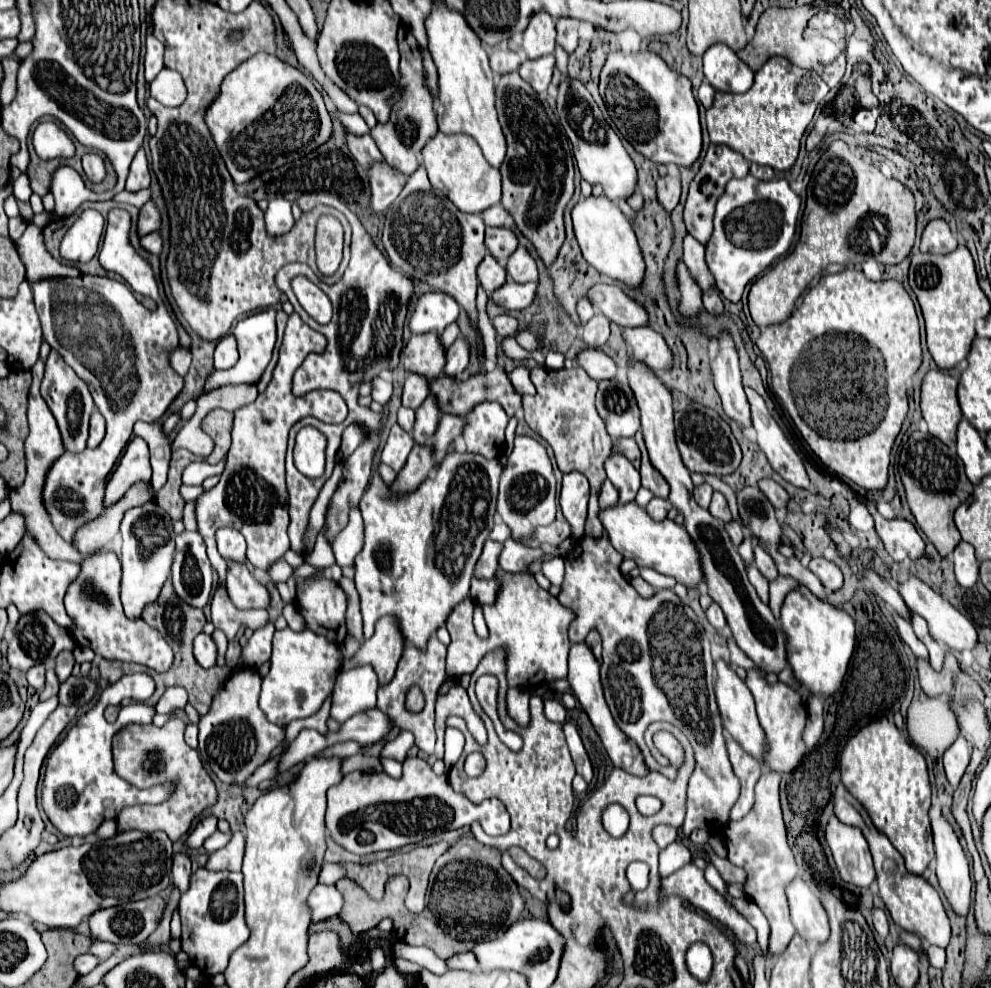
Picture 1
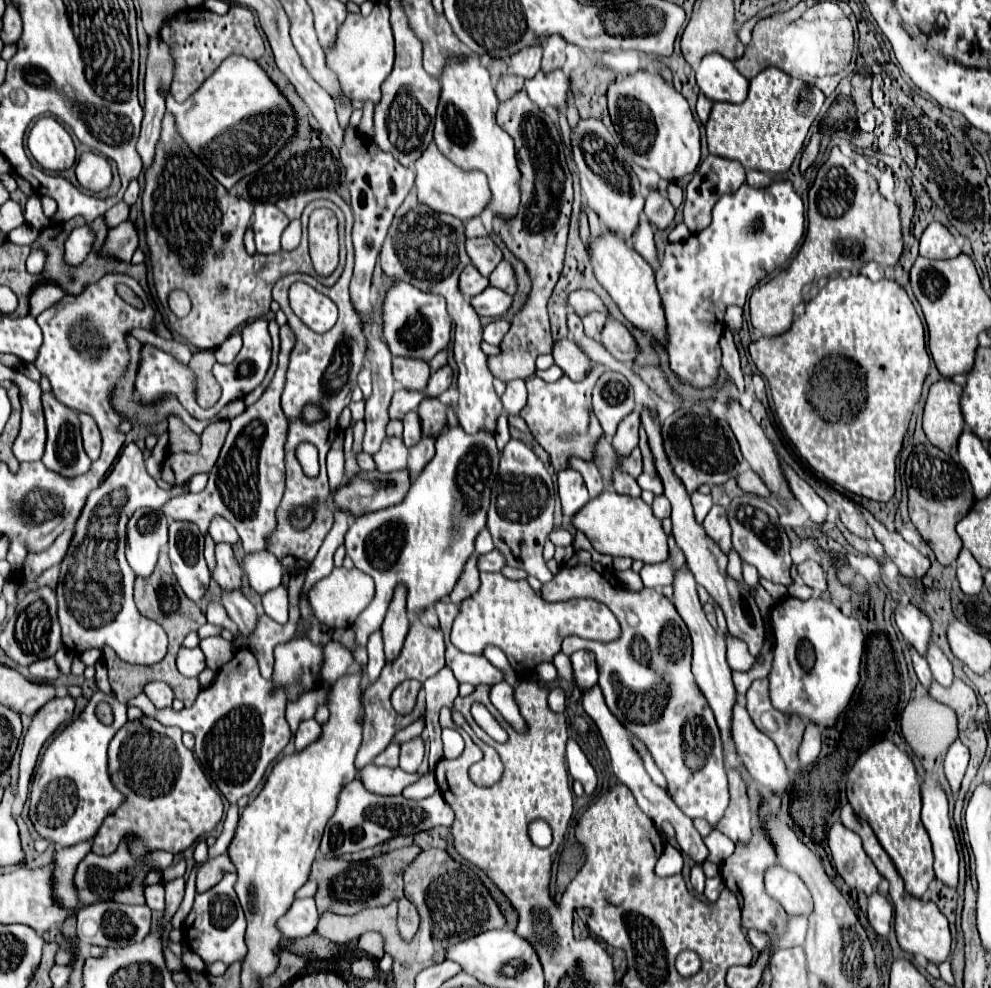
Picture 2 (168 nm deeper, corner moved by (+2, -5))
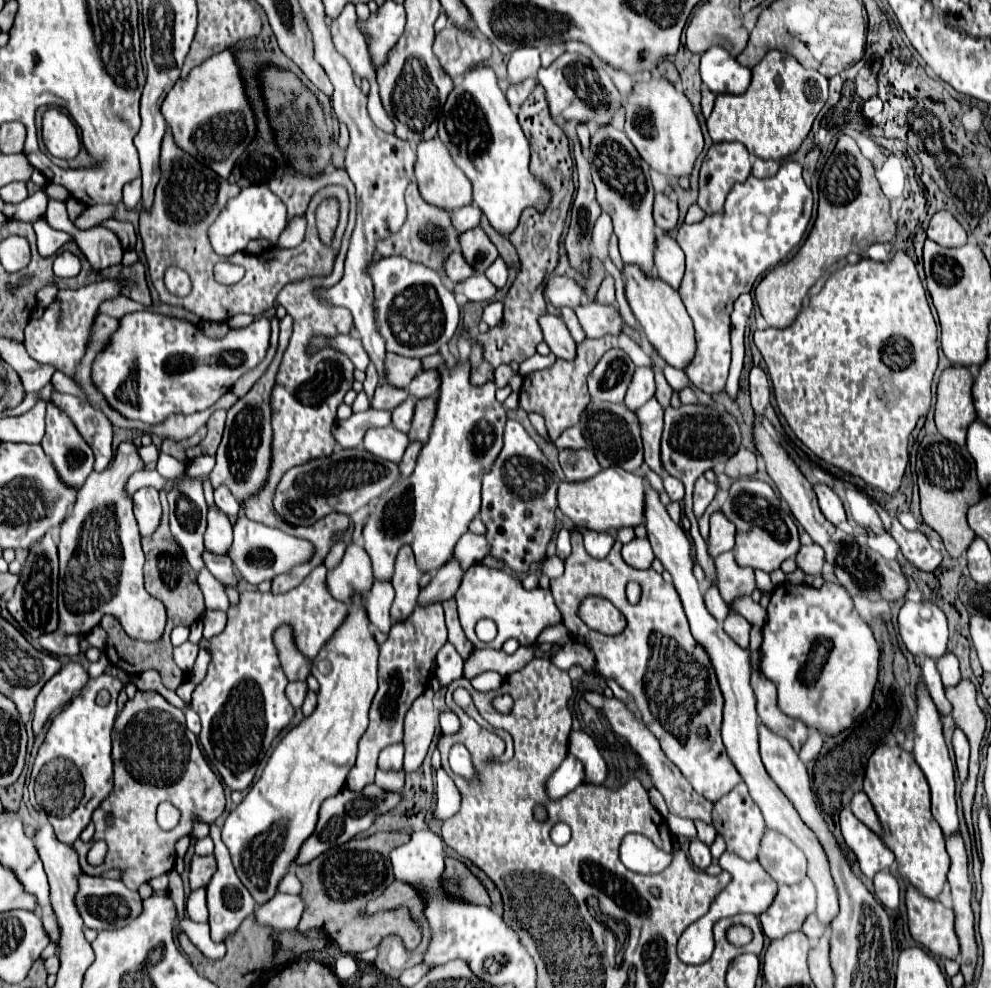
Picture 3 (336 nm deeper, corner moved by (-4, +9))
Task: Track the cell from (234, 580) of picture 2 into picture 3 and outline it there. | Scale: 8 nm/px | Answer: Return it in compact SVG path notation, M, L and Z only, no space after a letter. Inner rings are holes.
M208 507L206 515L206 533L204 533L204 547L210 549L212 553L222 553L226 555L226 549L230 547L232 541L232 523L230 519L216 507Z

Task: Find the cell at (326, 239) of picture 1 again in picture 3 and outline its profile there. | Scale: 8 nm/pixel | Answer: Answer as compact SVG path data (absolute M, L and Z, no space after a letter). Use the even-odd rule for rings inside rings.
M326 199L316 211L316 223L318 223L320 239L330 241L332 235L334 235L336 225L338 225L338 201Z

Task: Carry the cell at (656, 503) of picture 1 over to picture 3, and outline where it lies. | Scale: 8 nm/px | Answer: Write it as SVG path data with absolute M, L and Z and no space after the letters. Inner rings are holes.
M664 475L664 489L666 489L666 493L670 495L672 501L682 501L682 497L684 497L682 481L678 481L678 479L670 477L670 475Z

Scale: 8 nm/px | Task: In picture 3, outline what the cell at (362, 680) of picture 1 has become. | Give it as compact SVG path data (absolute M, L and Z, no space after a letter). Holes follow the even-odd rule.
M374 579L374 585L366 597L366 609L368 609L370 621L384 633L388 633L392 627L392 621L390 621L392 599L394 599L392 583Z

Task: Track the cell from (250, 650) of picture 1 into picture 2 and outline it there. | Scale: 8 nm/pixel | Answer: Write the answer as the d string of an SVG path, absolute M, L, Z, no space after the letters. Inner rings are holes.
M242 591L222 593L222 605L228 611L228 617L238 625L242 635L242 647L250 647L250 637L258 625L258 613L254 605L242 595Z

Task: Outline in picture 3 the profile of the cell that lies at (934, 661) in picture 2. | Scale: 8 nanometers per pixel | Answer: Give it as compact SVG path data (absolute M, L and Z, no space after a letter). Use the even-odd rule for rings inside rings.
M946 653L946 657L942 657L942 661L938 663L938 671L942 675L942 683L944 687L952 687L960 683L960 669L958 669L958 659L952 653Z

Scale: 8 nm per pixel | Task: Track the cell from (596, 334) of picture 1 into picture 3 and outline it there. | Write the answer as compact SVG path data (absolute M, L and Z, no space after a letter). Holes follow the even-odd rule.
M606 275L606 279L602 281L600 291L598 291L598 301L604 305L614 303L614 277L612 275Z

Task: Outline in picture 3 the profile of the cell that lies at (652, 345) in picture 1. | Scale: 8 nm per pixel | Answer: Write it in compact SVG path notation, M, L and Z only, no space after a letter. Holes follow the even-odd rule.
M582 303L574 311L586 337L602 337L606 333L616 337L622 331L622 319L610 305L606 307L600 303Z

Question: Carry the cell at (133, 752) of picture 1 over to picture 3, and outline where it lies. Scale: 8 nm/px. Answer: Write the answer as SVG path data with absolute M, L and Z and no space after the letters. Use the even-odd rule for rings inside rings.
M136 691L116 717L112 731L112 761L114 789L92 813L92 821L96 825L94 839L90 843L74 841L72 847L76 849L80 867L86 875L102 875L104 871L118 869L122 871L124 885L138 891L142 883L148 883L174 867L174 843L180 837L190 835L196 817L204 823L216 821L216 817L224 811L226 797L220 778L200 753L196 735L186 727L184 711L174 709L154 691ZM162 801L170 801L182 813L180 823L172 831L162 831L156 823L156 807ZM106 813L114 815L112 827L104 821ZM100 839L108 843L108 855L100 867L92 867L86 863L86 853L90 845Z

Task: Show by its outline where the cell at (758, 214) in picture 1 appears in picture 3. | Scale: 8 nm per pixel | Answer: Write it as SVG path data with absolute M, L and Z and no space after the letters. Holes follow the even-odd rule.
M796 161L782 163L778 173L770 179L756 179L750 175L746 183L734 185L734 189L728 193L726 203L724 203L724 213L708 215L700 223L688 225L684 223L678 229L678 245L682 247L686 255L686 273L680 285L680 297L684 301L684 307L688 309L688 315L694 321L696 329L696 343L698 343L698 353L694 357L694 363L690 363L690 369L686 369L686 375L692 379L692 383L710 395L722 393L730 369L730 313L732 305L742 293L750 293L754 287L756 279L766 273L768 269L776 267L786 255L802 241L804 231L808 227L812 215L812 191L806 187L802 179L802 167ZM764 215L768 219L766 227L760 227L760 223L754 223L756 217Z

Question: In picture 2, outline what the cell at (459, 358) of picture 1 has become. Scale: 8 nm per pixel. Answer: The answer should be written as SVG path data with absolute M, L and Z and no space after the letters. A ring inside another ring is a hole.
M444 365L444 367L440 367L438 371L434 371L434 373L430 375L430 381L428 381L428 387L426 387L424 393L426 393L428 397L438 397L440 393L444 393L444 391L450 387L452 379L454 379L452 367L450 367L450 365Z

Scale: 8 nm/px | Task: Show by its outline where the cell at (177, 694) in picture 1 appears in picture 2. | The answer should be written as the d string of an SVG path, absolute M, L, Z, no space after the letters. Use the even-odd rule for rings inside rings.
M160 681L148 683L148 685L144 687L144 693L148 695L148 699L150 699L158 709L162 709L162 707L166 707L166 705L172 705L172 701L174 701L174 691L172 691L172 687L168 687L166 683L160 683Z

